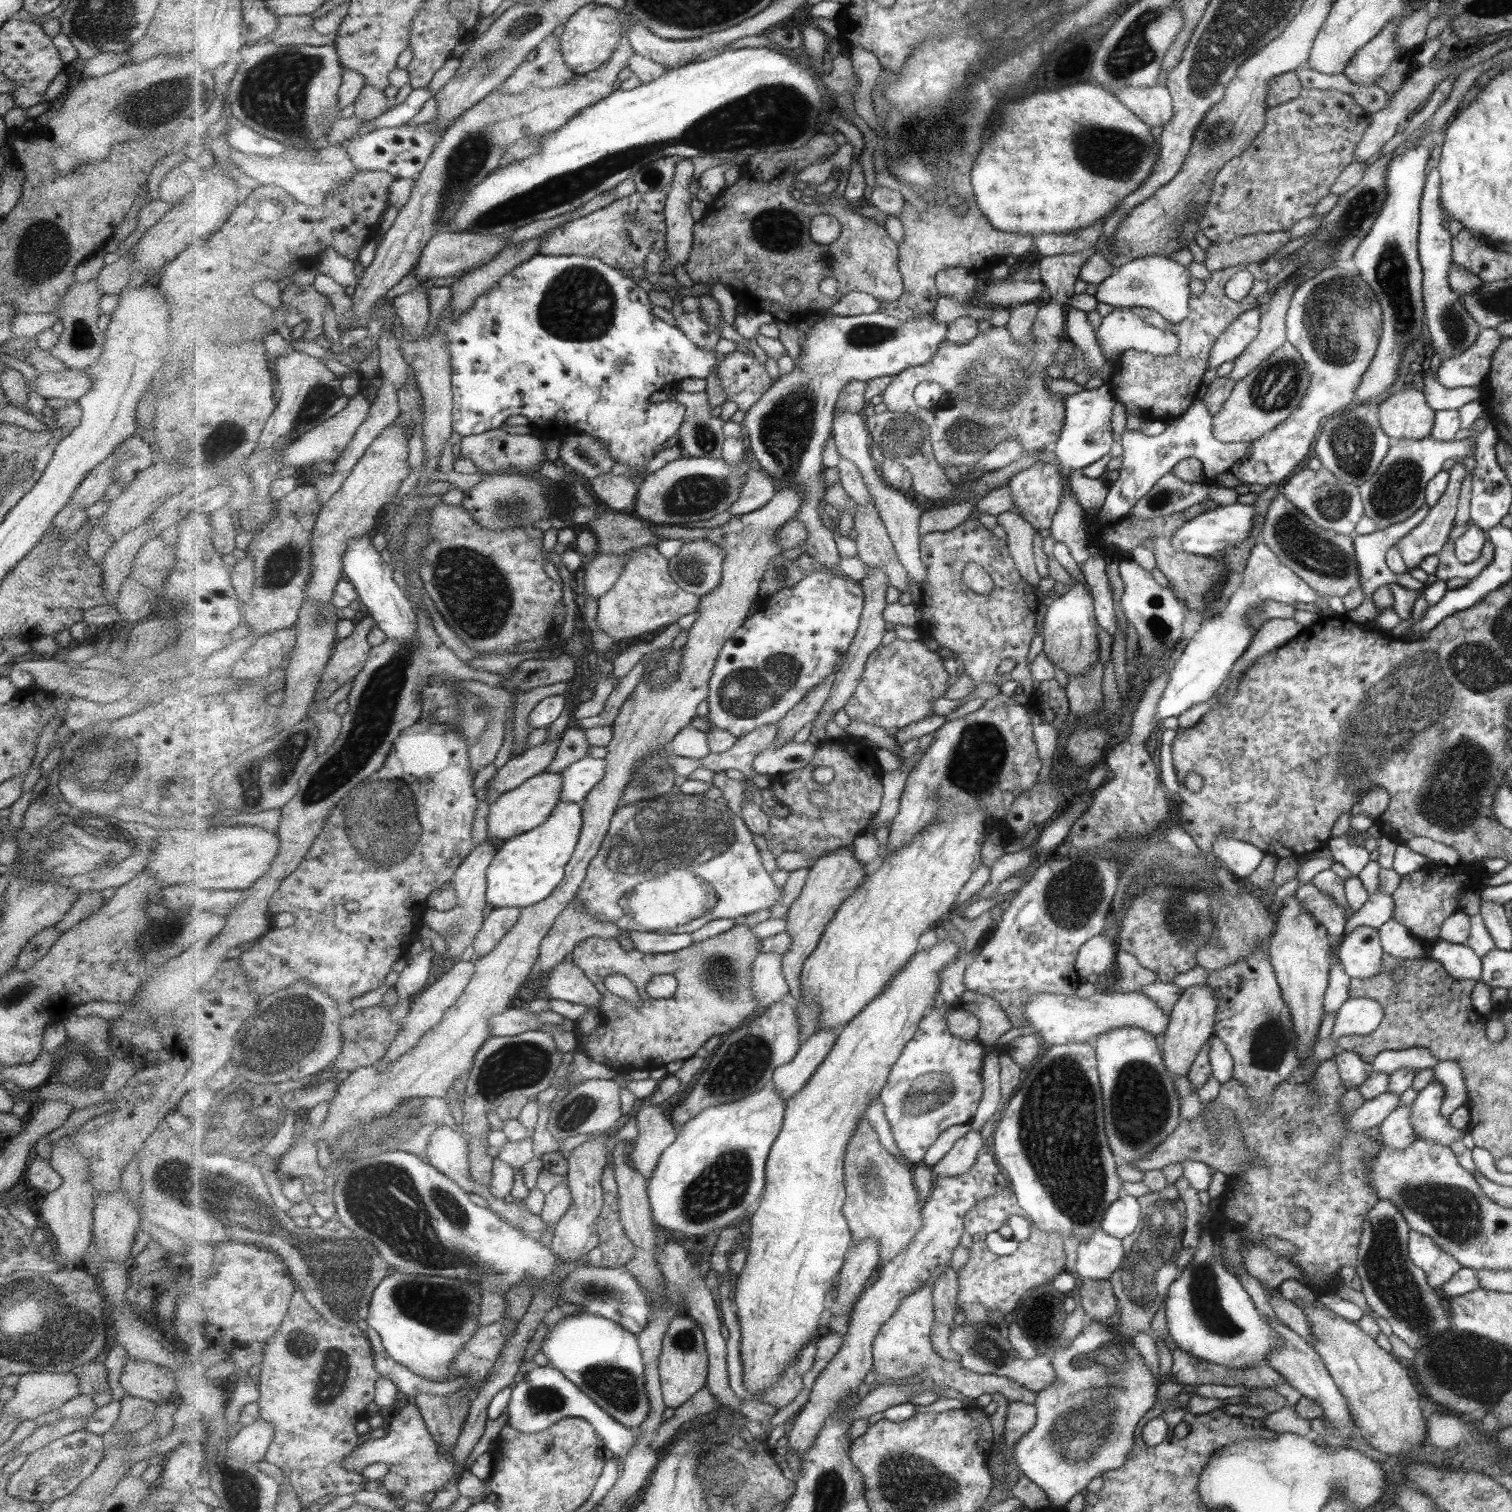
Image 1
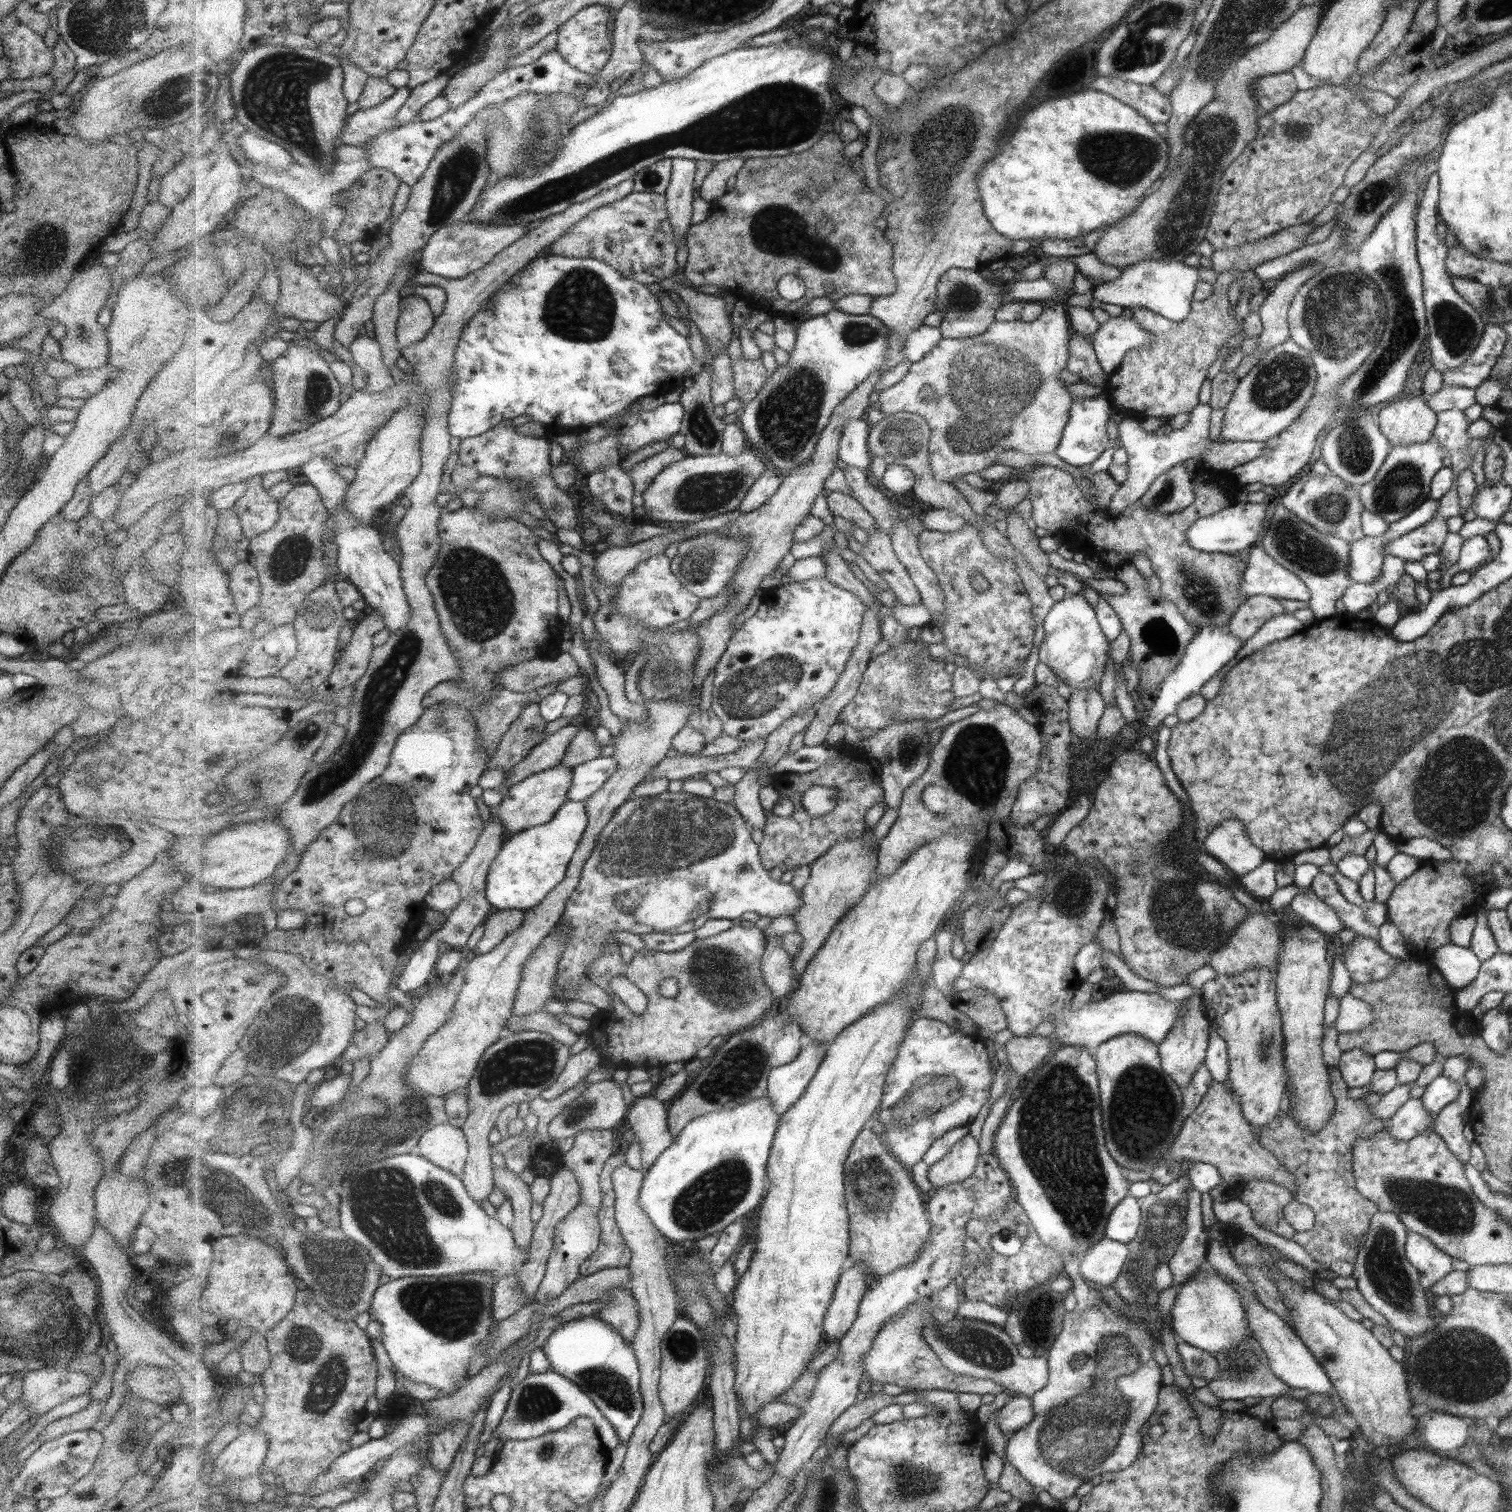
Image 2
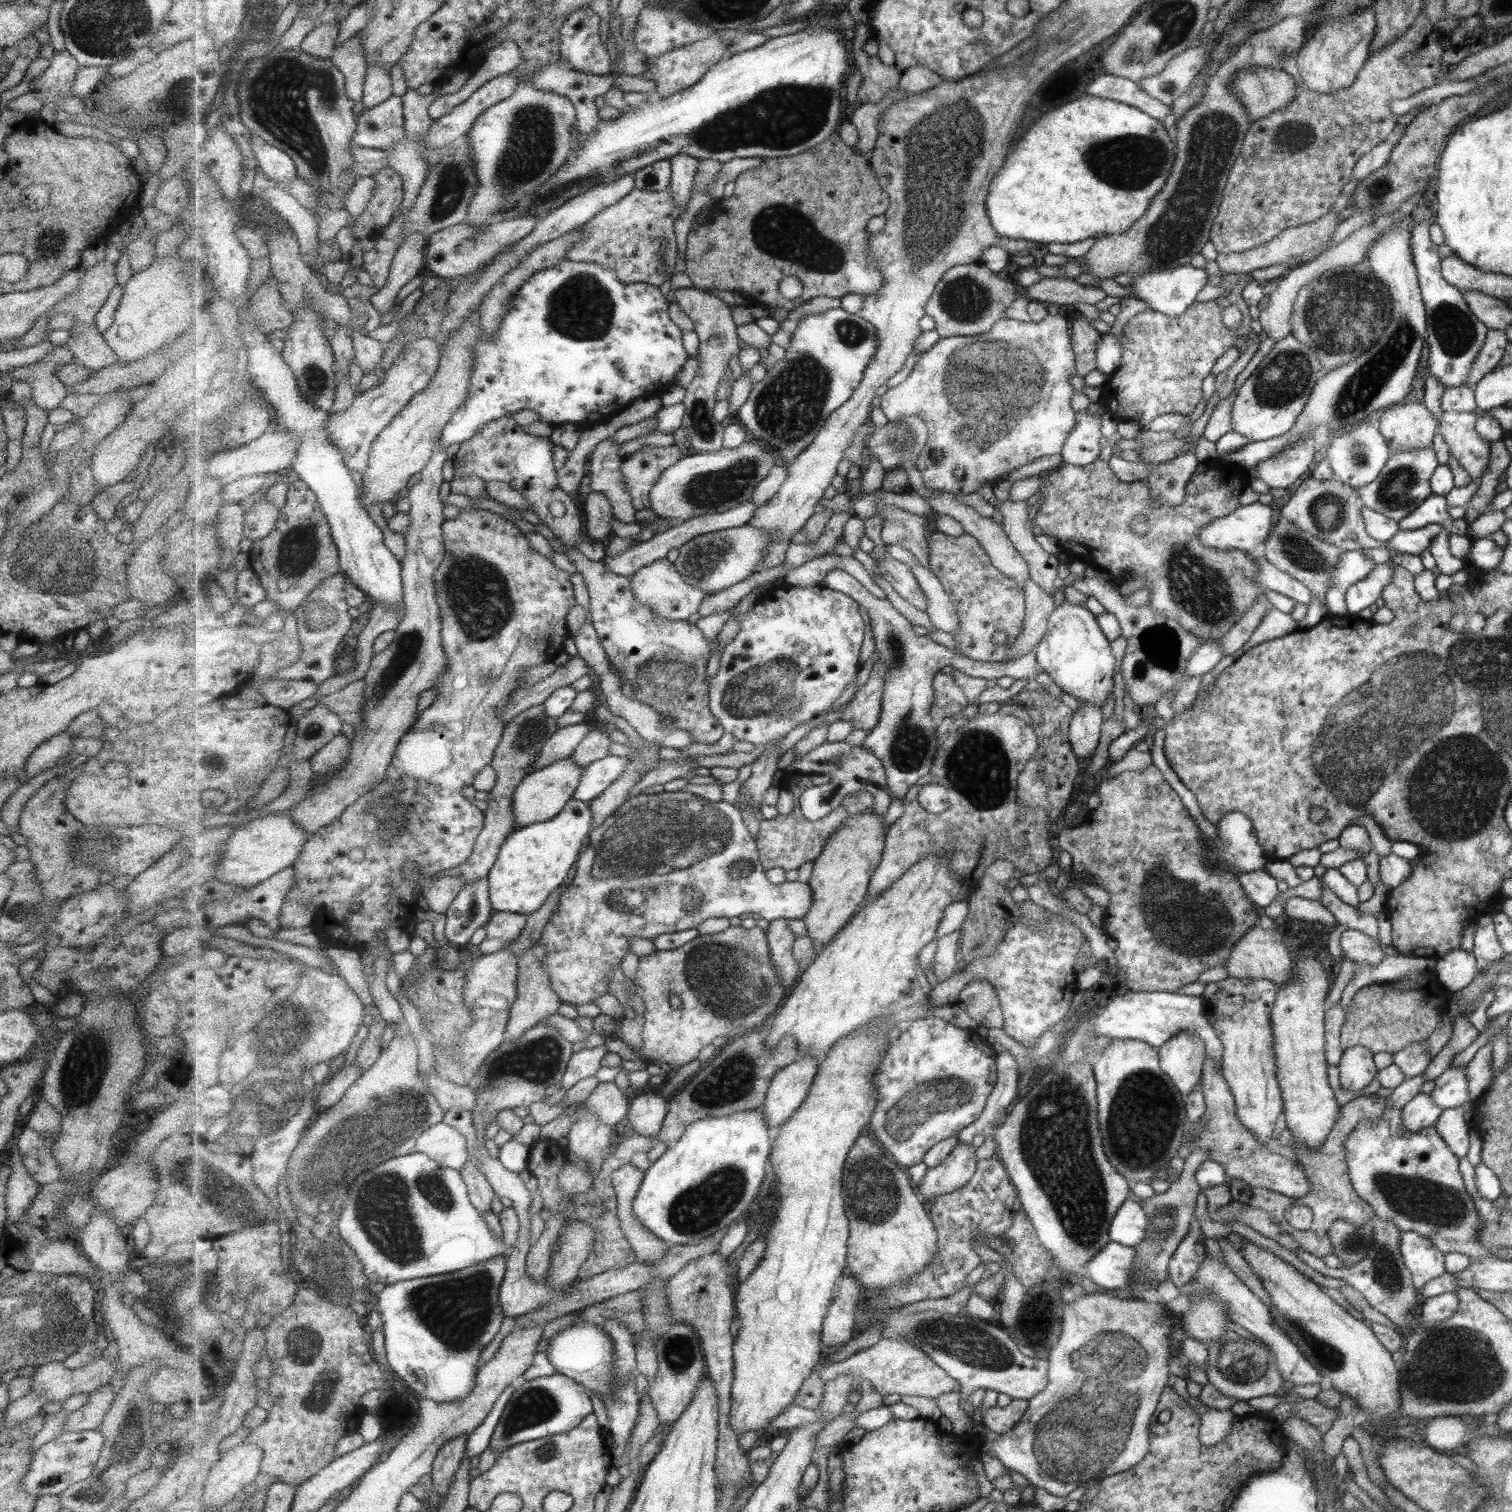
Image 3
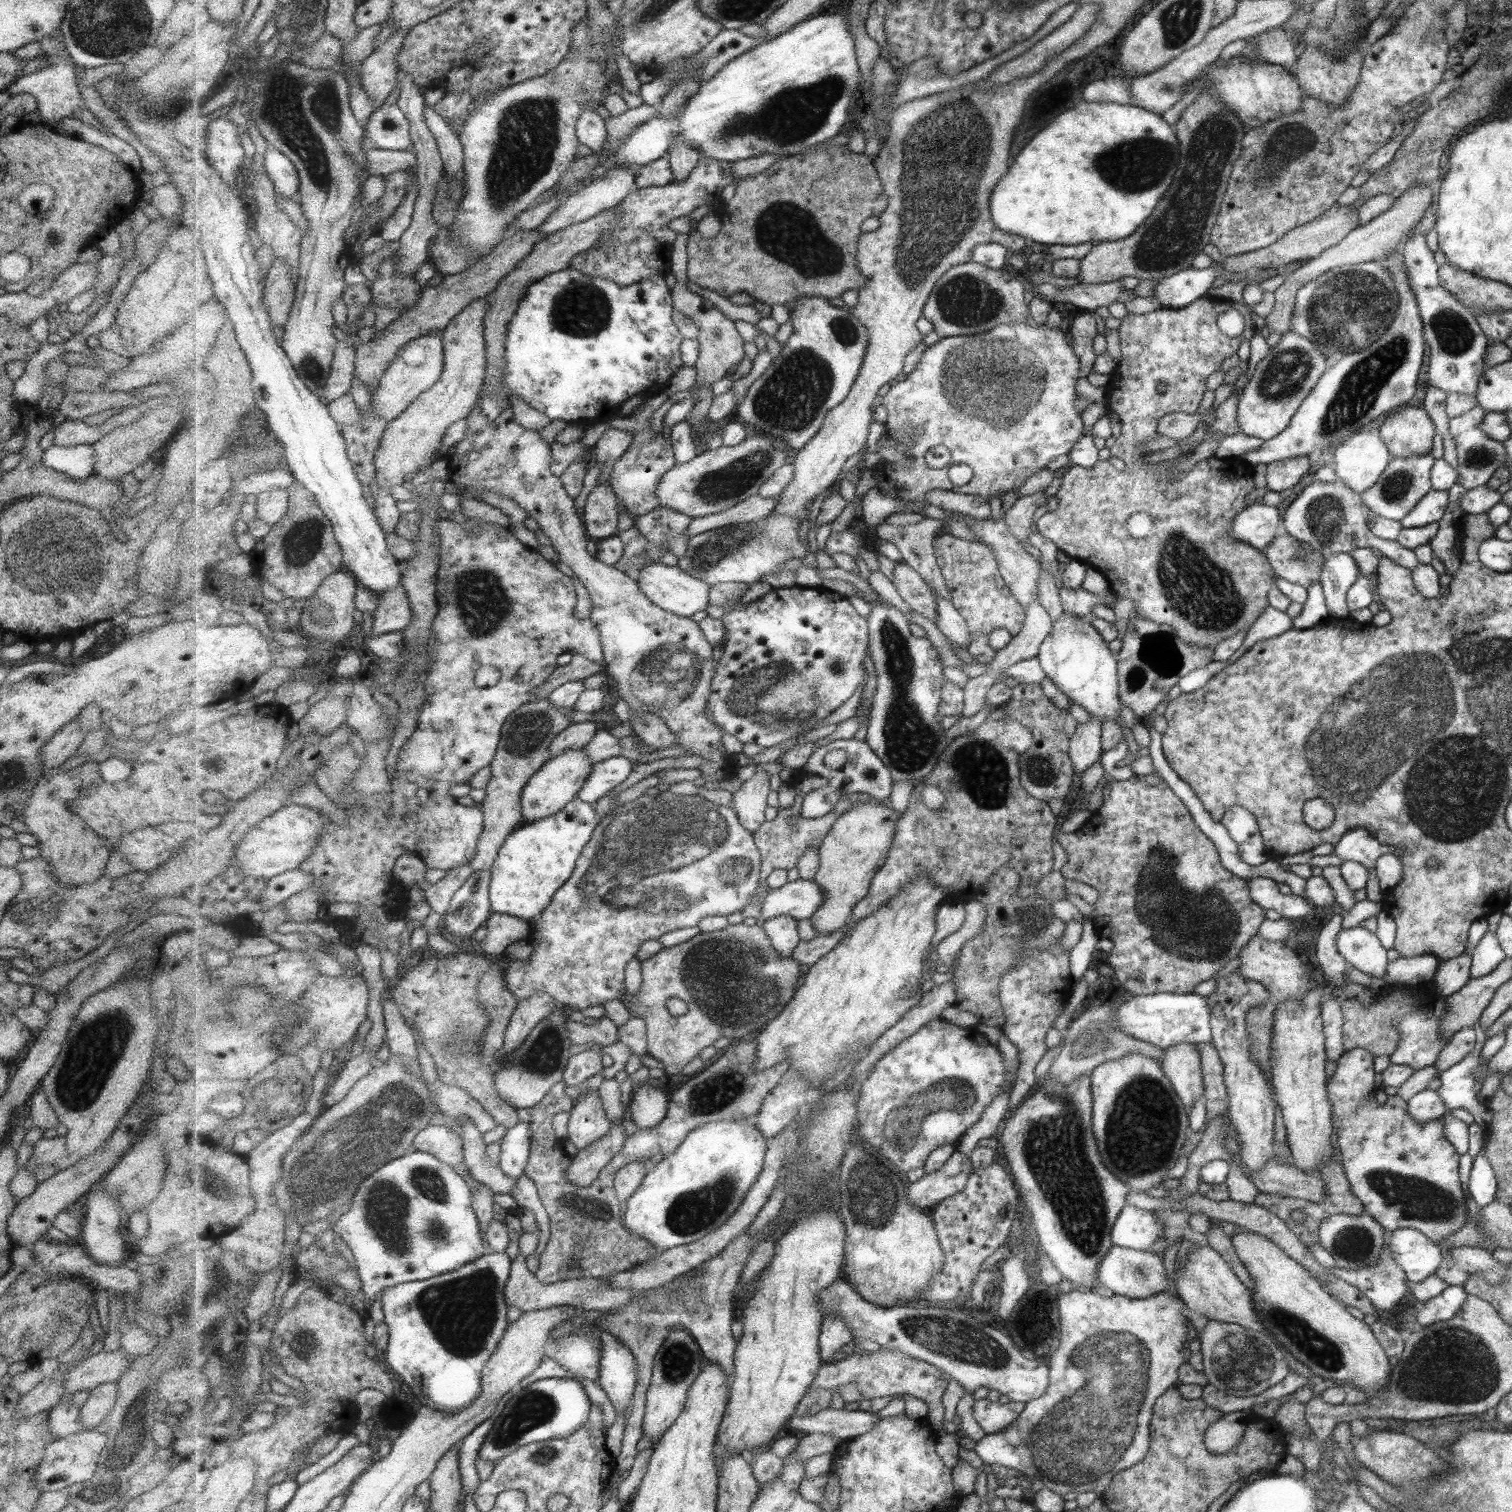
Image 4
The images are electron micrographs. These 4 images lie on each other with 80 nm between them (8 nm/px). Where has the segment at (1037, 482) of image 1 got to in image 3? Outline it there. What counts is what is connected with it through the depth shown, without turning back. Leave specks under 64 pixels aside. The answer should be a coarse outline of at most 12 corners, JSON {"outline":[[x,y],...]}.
{"outline":[[1105,460],[1042,473],[1035,529],[1198,640],[1263,593],[1201,527],[1247,470],[1199,462],[1173,506]]}

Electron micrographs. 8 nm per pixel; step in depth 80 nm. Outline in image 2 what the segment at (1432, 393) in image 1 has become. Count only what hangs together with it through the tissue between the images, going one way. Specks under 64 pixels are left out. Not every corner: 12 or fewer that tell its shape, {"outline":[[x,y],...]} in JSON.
{"outline":[[1444,384],[1425,403],[1435,412],[1463,411],[1476,402],[1473,388]]}

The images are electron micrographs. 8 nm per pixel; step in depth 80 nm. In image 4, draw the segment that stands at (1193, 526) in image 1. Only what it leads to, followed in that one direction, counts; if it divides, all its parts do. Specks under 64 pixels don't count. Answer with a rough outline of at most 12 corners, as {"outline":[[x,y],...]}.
{"outline":[[1253,503],[1226,537],[1260,552],[1280,534],[1277,507]]}

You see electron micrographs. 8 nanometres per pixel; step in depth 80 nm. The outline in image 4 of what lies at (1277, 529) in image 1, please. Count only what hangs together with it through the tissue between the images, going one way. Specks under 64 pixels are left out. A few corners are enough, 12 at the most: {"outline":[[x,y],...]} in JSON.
{"outline":[[1280,531],[1263,550],[1277,577],[1319,582],[1325,557]]}

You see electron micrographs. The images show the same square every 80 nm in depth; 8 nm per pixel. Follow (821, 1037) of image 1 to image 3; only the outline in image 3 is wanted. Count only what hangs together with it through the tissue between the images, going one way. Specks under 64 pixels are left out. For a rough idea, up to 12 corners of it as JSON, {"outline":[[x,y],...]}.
{"outline":[[804,1056],[775,1075],[763,1106],[779,1130],[803,1106],[819,1069]]}

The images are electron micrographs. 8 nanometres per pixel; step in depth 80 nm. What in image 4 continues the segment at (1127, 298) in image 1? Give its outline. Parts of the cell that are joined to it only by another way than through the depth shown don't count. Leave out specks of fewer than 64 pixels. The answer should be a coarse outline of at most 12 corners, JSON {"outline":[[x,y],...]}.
{"outline":[[1224,266],[1187,268],[1155,280],[1160,308],[1201,299]]}

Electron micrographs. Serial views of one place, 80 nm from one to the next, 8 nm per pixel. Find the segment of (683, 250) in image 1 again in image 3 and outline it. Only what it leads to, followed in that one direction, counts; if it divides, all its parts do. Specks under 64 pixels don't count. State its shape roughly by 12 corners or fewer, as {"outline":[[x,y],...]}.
{"outline":[[686,152],[675,155],[672,181],[683,214],[701,161]]}

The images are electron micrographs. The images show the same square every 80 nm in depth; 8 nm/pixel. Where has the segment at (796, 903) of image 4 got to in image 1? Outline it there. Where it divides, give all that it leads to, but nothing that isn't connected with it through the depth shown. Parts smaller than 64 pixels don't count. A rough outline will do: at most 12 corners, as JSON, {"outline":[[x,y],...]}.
{"outline":[[682,792],[618,810],[578,898],[693,934],[784,897],[746,821]]}

